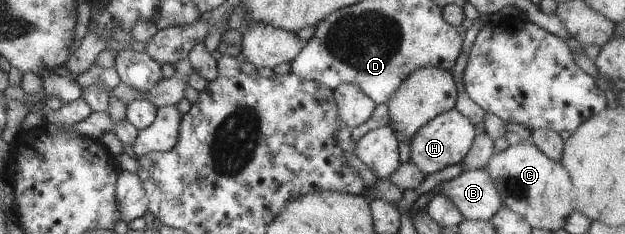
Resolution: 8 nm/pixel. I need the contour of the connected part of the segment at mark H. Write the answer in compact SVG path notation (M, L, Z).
M455 108L441 113L432 118L426 125L423 125L409 141L411 147L409 162L414 164L427 177L449 166L461 163L472 147L476 136L473 123Z

